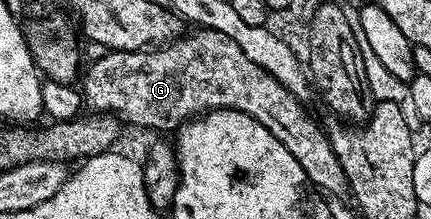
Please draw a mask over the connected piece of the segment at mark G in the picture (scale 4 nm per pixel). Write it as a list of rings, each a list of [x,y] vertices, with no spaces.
[[[199,27],[162,47],[136,53],[107,51],[102,55],[88,69],[86,66],[81,77],[81,92],[88,110],[110,113],[120,122],[156,131],[178,130],[180,125],[215,109],[241,111],[257,119],[273,139],[282,143],[320,193],[328,198],[348,196],[347,176],[324,128],[303,110],[300,98],[245,56],[229,35]]]

